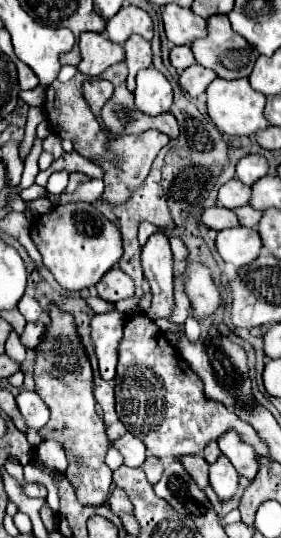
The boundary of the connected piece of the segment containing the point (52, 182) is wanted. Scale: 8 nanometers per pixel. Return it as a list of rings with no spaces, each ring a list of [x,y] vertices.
[[[58,171],[58,173],[50,175],[46,189],[52,195],[60,195],[66,189],[66,185],[68,185],[68,171]]]

